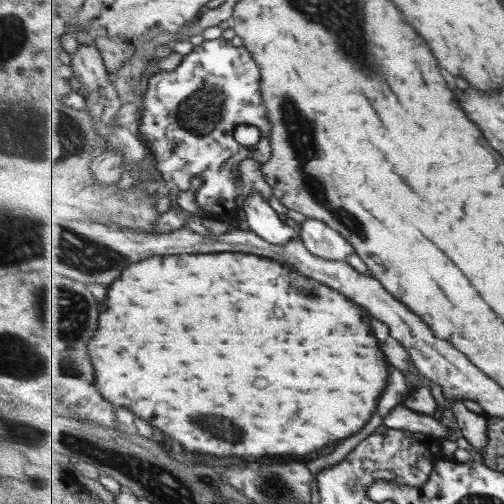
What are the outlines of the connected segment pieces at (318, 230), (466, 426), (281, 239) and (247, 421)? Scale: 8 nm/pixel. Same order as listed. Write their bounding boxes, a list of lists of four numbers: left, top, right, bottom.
[[301,220,355,260],[448,399,489,460],[244,191,297,245],[93,252,389,456]]

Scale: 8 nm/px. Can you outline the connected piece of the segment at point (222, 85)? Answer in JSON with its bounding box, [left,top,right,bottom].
[135,37,272,214]

